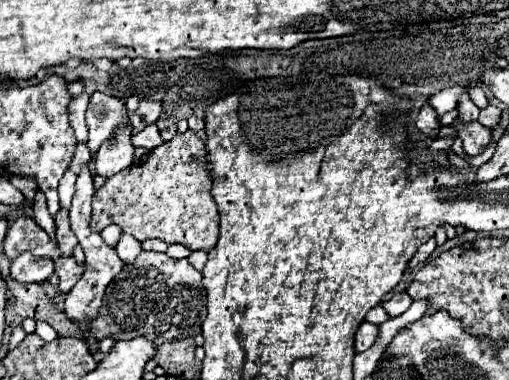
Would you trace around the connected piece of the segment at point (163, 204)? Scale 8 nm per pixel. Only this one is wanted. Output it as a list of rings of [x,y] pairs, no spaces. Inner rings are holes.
[[[195,131],[177,133],[169,143],[155,147],[147,161],[105,179],[105,185],[93,195],[91,229],[101,233],[107,225],[115,223],[123,233],[139,241],[161,239],[167,245],[181,243],[191,251],[211,251],[219,239],[219,213],[211,197],[211,175],[203,159],[203,135]]]

